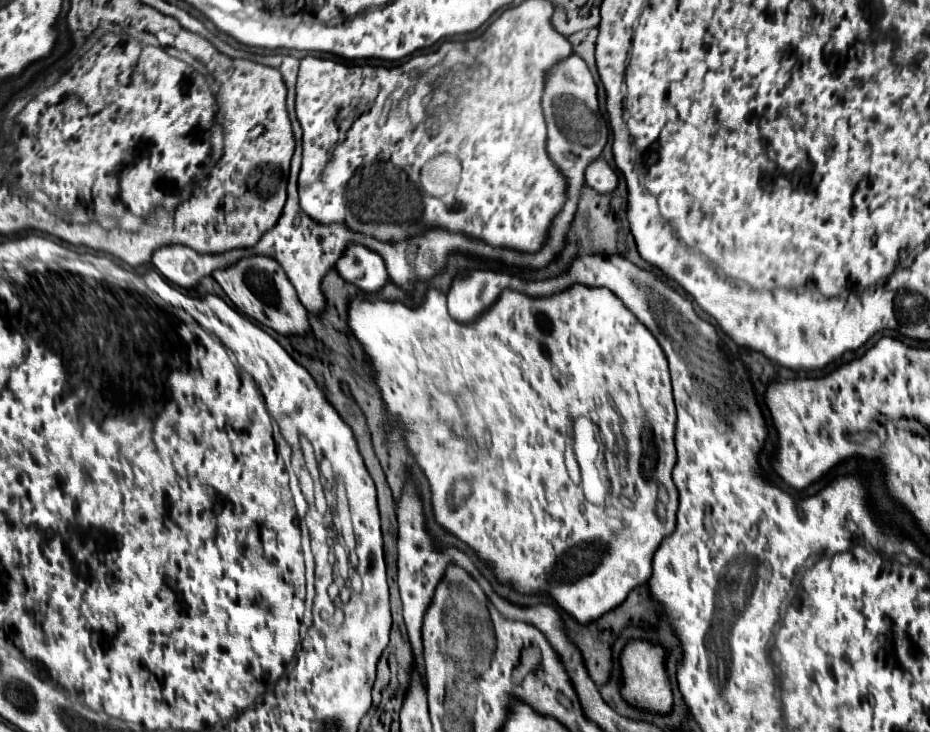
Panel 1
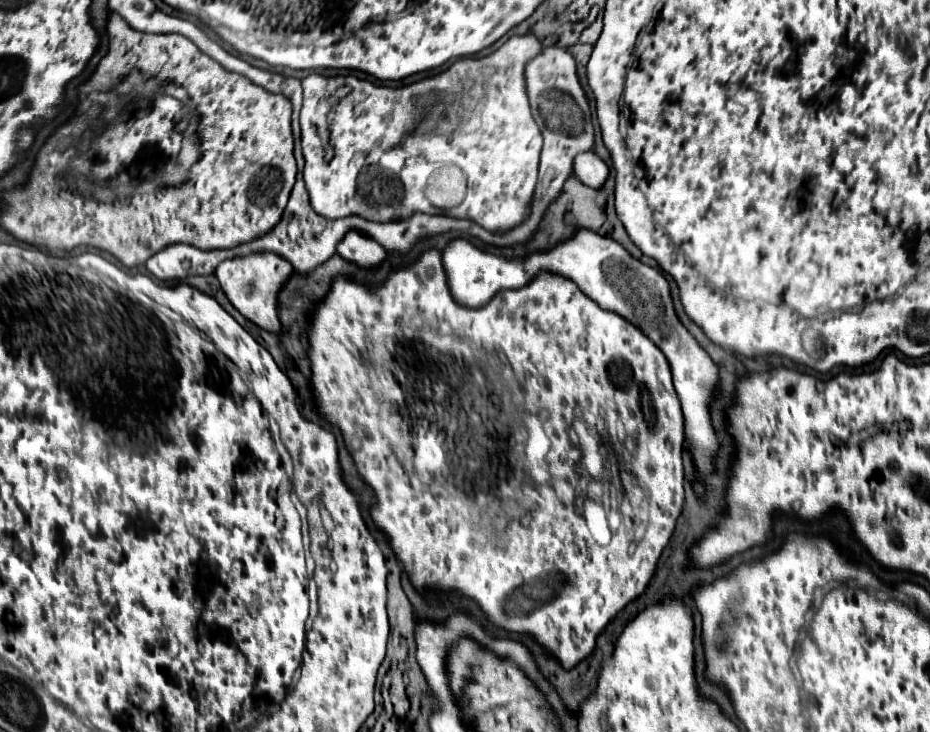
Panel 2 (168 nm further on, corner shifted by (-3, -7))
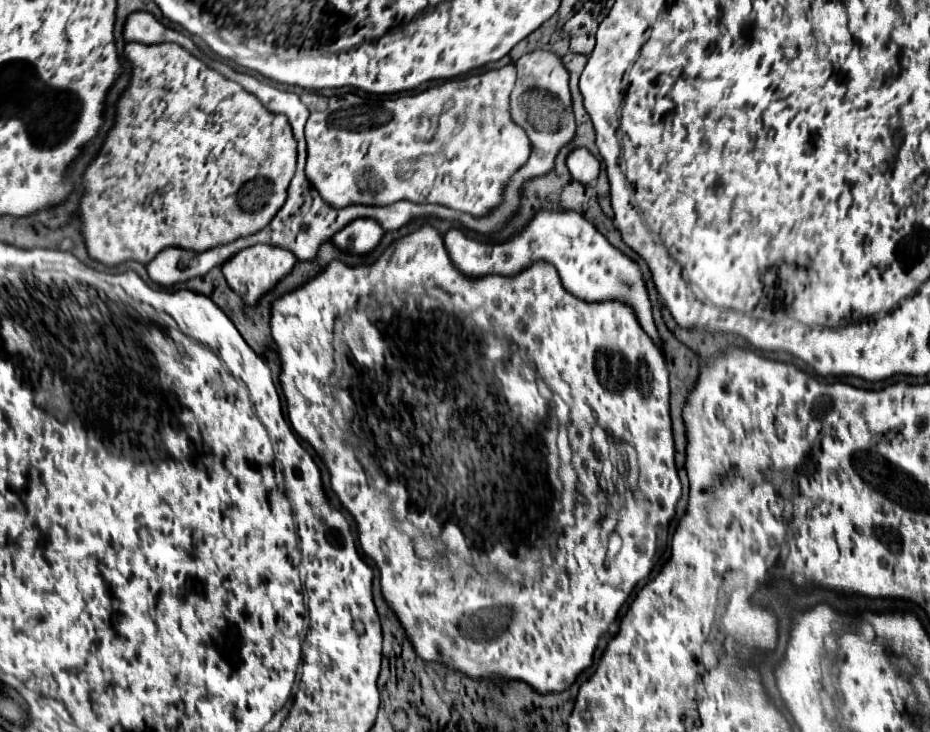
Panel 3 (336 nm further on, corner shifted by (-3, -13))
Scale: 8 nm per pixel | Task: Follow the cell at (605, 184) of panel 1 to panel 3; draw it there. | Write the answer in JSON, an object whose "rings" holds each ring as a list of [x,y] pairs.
{"rings":[[[577,147],[567,155],[567,169],[579,183],[593,183],[599,175],[599,161],[585,147]]]}

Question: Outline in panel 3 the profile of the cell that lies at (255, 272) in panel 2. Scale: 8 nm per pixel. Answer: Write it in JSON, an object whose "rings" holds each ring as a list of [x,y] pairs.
{"rings":[[[265,243],[241,249],[231,261],[225,261],[221,265],[223,275],[229,283],[229,287],[249,305],[255,305],[261,295],[265,295],[267,291],[271,291],[275,287],[275,283],[279,279],[283,279],[285,275],[289,275],[289,271],[293,269],[293,265],[297,263],[297,257],[291,251],[285,251],[281,247],[269,247]]]}

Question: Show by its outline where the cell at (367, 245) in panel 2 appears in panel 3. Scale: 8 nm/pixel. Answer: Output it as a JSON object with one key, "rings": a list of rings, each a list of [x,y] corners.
{"rings":[[[353,219],[353,223],[345,225],[337,235],[333,235],[333,243],[343,251],[353,251],[355,255],[365,255],[373,251],[383,237],[383,229],[375,219]]]}

